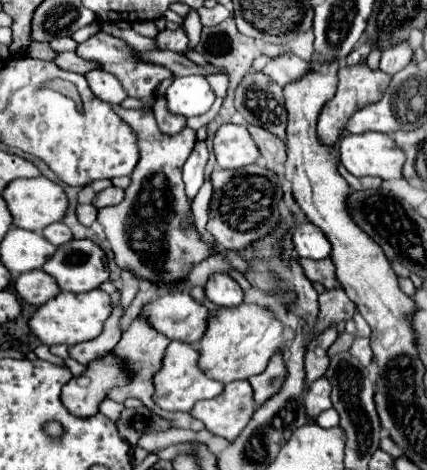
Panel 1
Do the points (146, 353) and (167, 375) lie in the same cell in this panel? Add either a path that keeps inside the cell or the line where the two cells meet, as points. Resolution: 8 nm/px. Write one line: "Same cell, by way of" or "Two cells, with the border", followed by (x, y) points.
Two cells, with the border (171, 341), (170, 345), (166, 348), (161, 366), (154, 374), (152, 380), (154, 385), (153, 401), (169, 413), (190, 413)

